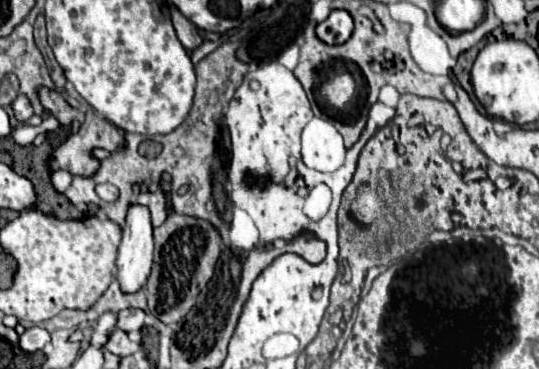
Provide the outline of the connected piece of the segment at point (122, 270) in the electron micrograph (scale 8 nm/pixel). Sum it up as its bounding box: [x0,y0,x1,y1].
[116,205,152,293]

